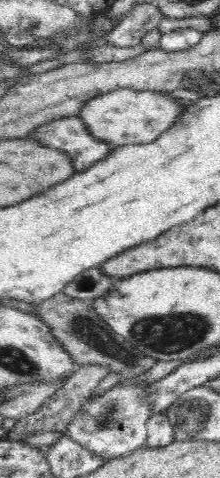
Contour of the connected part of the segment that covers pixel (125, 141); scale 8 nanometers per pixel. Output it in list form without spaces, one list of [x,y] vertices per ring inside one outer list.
[[[130,88],[116,89],[108,94],[98,95],[82,107],[78,117],[86,123],[90,133],[113,148],[132,145],[153,143],[170,127],[177,123],[185,107],[177,103],[177,99],[159,91],[138,91]]]

